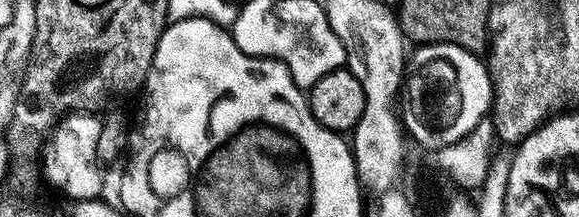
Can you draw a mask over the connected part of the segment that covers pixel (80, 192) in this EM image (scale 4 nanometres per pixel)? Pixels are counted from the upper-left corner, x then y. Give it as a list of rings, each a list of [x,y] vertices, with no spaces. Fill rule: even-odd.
[[[74,111],[56,124],[47,142],[42,157],[45,176],[52,178],[58,186],[64,187],[72,201],[99,200],[104,195],[104,171],[100,168],[102,158],[99,155],[99,138],[102,137],[103,127],[104,123],[99,114]]]

